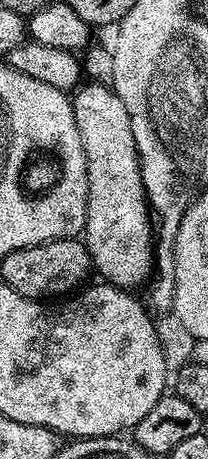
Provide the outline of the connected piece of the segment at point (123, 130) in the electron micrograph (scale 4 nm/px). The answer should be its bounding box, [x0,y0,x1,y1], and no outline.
[71,81,155,292]

